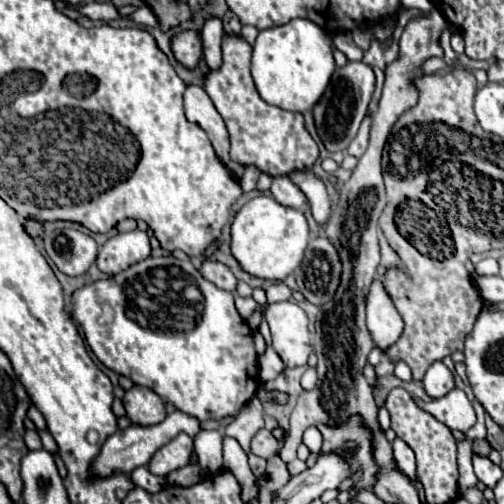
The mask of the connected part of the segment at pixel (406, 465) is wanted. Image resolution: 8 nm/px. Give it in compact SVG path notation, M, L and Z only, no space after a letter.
M395 437L393 451L395 451L395 459L397 459L397 465L401 467L401 471L405 471L405 475L409 475L415 481L415 455L413 455L411 447L405 441L401 441L399 437Z

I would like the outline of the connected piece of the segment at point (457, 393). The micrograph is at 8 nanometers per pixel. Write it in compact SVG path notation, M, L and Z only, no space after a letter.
M453 389L449 391L445 397L441 399L433 399L431 403L421 401L419 397L413 397L413 401L425 409L427 413L431 413L437 421L445 423L449 429L459 429L459 431L467 431L475 425L475 411L471 401L467 399L467 395L461 389Z

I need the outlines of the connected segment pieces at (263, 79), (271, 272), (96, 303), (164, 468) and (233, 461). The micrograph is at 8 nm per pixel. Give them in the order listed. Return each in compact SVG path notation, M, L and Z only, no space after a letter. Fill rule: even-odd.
M291 19L285 25L259 31L253 45L251 75L263 101L281 107L285 111L305 113L313 109L313 103L321 99L329 79L335 71L331 37L309 19Z
M267 195L247 201L231 225L231 251L235 259L247 273L261 279L283 281L287 275L291 275L301 265L307 243L309 225L303 211L285 207Z
M171 255L143 259L119 275L111 275L105 281L95 281L83 289L77 289L71 299L71 311L75 321L81 325L93 353L105 367L129 377L135 385L153 389L159 397L163 397L163 401L175 405L187 415L193 415L201 421L239 415L241 407L257 393L259 363L253 345L253 333L241 319L233 293L207 281L191 265L191 261L179 261ZM189 289L193 289L193 297L185 295ZM103 305L113 309L113 321L109 325L99 323Z
M181 433L177 435L173 441L169 441L167 445L163 445L149 461L149 471L153 475L165 477L175 469L181 469L189 463L193 453L193 439L189 439L189 435Z
M223 435L223 466L227 471L231 471L235 475L235 479L239 481L241 497L245 503L249 503L253 497L257 497L259 483L249 466L247 454L241 449L237 439L227 437L227 435Z

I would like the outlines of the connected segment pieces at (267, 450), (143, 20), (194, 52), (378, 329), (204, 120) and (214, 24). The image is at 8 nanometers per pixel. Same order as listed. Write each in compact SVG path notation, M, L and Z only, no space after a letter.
M261 429L253 439L251 439L251 451L263 459L269 459L273 455L277 455L279 449L279 441L273 437L271 431Z
M139 7L139 11L135 11L129 19L133 19L139 25L147 25L147 27L159 27L159 19L155 17L155 13L149 7Z
M185 31L181 35L177 35L171 43L175 57L185 65L185 67L193 67L197 65L199 57L201 57L201 37L195 31Z
M379 277L373 279L367 295L367 329L371 331L375 345L381 349L393 345L403 333L403 319L383 289Z
M187 85L183 93L183 101L185 101L187 119L197 123L209 135L215 147L215 153L221 157L223 163L229 163L229 133L227 133L225 121L217 113L205 89L197 85Z
M217 17L207 19L203 27L203 53L207 67L213 71L221 67L221 37L223 37L221 19Z

